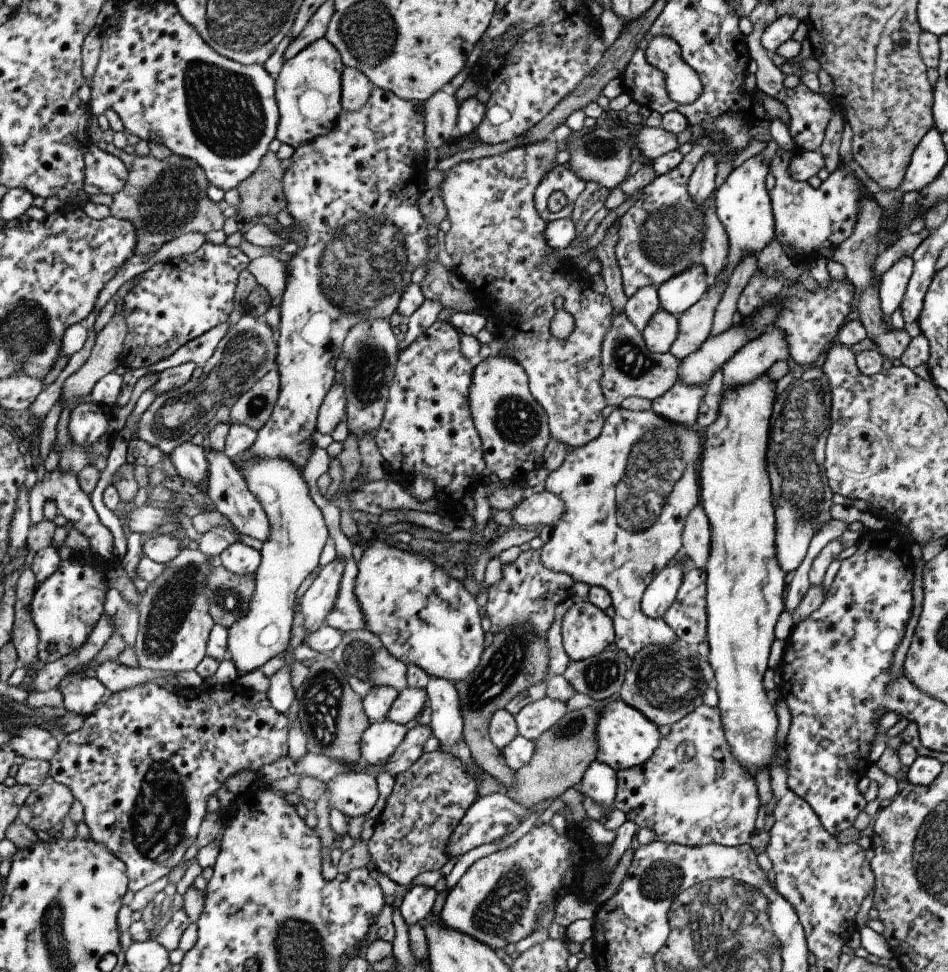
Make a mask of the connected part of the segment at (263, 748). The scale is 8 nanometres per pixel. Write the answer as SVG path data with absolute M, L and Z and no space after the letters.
M146 683L135 686L134 688L115 692L109 696L109 699L88 716L79 731L64 736L59 743L58 752L50 761L49 778L61 785L66 785L73 797L79 800L83 806L83 821L89 828L89 835L96 842L101 842L110 852L113 852L126 865L127 877L129 880L128 888L132 892L138 892L142 888L146 888L148 884L156 882L162 876L168 873L175 866L178 866L183 860L184 852L189 846L196 843L197 834L202 820L206 814L206 802L212 795L216 795L217 790L223 784L226 784L228 778L235 772L248 769L257 772L264 764L280 757L288 755L288 738L289 719L284 713L278 712L269 701L268 695L260 691L253 691L247 694L238 694L232 692L231 687L220 691L202 690L198 696L194 698L186 698L180 696L176 692L168 692L166 688L158 686L154 683Z

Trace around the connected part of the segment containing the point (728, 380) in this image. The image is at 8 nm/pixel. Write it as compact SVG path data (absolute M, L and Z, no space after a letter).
M772 326L766 333L745 344L722 367L723 390L746 384L763 375L778 360L787 360L789 344L783 330Z

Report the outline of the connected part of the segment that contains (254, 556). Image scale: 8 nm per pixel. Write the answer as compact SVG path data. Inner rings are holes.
M235 542L219 554L217 562L237 575L254 575L261 563L261 554L245 543Z

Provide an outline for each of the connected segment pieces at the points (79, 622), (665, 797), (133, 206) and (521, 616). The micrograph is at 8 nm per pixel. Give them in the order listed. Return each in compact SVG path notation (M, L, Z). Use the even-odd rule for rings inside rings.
M97 555L85 560L73 556L68 560L61 560L59 568L47 579L38 584L30 604L31 625L37 628L39 643L37 651L41 665L54 662L63 656L70 655L86 642L95 624L104 614L104 599L110 584L106 579L106 570L110 566L117 566L122 559L112 558L104 562ZM50 642L57 644L56 652L50 654Z
M704 704L676 721L644 764L617 772L613 800L614 808L622 810L628 821L635 822L640 829L654 830L658 841L689 847L710 843L735 847L748 843L755 831L760 805L755 778L733 757L726 740L721 710Z
M106 139L102 144L106 152L117 156L128 167L129 179L120 192L117 192L112 205L111 215L131 220L137 232L135 254L146 256L158 250L163 244L186 233L206 234L220 231L226 219L222 215L223 203L212 201L206 193L209 186L205 170L194 160L172 155L158 160L152 155L138 156L128 154Z
M541 549L522 551L512 563L502 565L502 578L489 586L486 603L490 631L500 635L510 627L522 627L527 623L538 637L546 637L555 619L555 610L561 602L571 597L575 580L568 573L548 570L541 561Z

